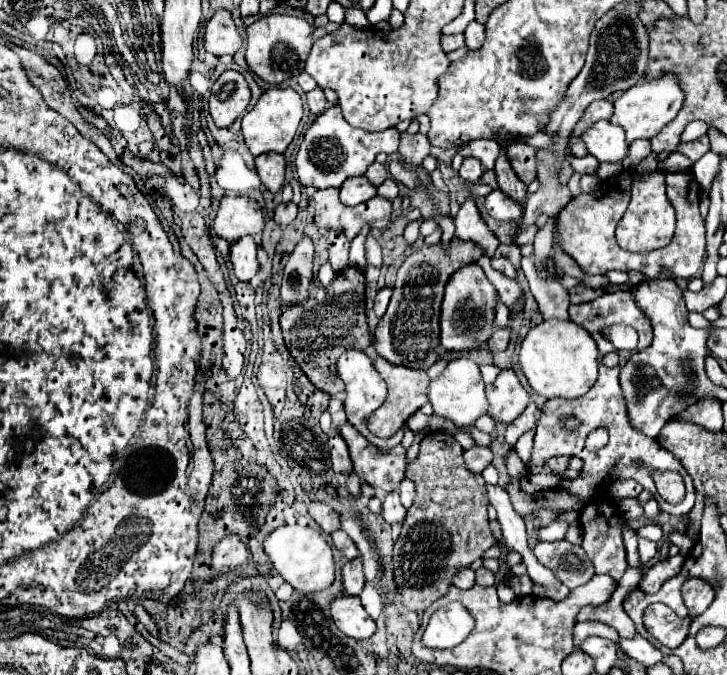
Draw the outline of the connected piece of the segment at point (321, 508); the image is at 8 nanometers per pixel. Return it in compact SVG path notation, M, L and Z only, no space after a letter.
M309 502L307 508L309 508L309 514L313 516L313 520L321 526L321 530L325 534L335 532L335 530L341 528L339 514L333 508L329 508L325 502Z

